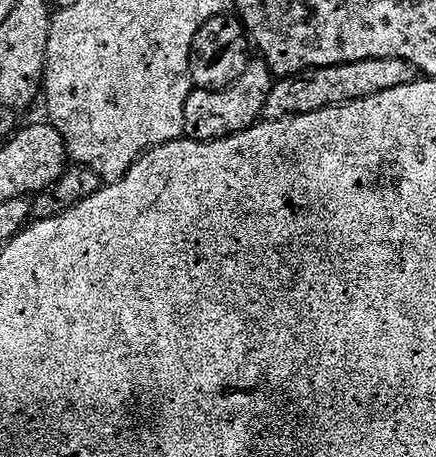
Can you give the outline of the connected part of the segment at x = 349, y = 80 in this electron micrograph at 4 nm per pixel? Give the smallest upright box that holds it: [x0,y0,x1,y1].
[262,60,417,120]

